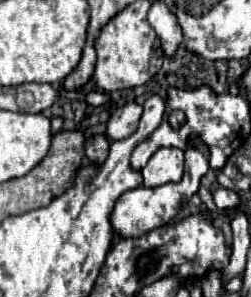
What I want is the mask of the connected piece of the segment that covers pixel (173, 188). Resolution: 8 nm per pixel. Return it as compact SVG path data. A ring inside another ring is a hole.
M192 143L192 147L188 151L184 151L186 155L186 169L184 169L184 177L178 183L166 183L160 187L136 187L126 191L114 205L112 211L112 227L120 237L140 237L156 227L164 227L168 225L176 213L182 209L184 203L188 203L200 189L200 181L208 171L208 151L204 151L204 147L200 147L200 143Z

